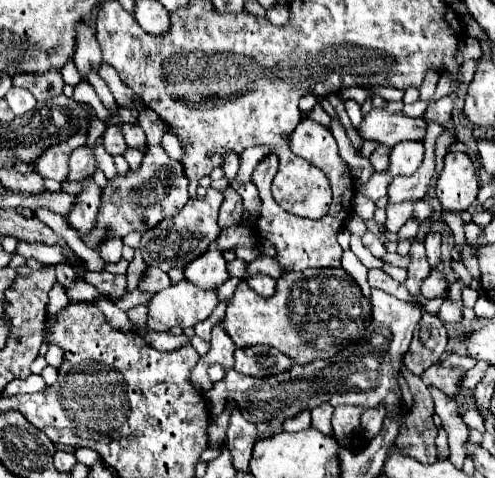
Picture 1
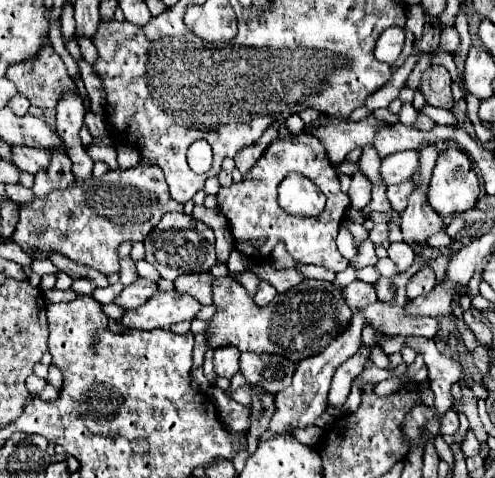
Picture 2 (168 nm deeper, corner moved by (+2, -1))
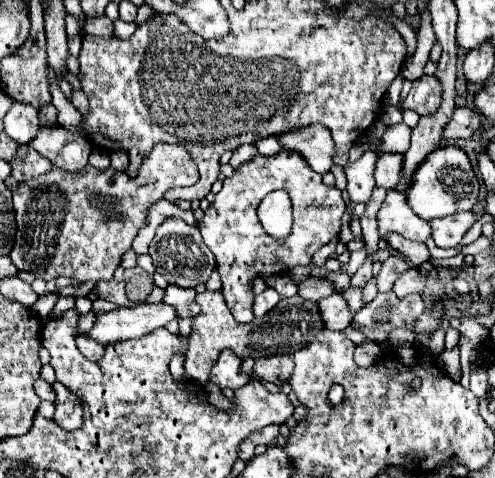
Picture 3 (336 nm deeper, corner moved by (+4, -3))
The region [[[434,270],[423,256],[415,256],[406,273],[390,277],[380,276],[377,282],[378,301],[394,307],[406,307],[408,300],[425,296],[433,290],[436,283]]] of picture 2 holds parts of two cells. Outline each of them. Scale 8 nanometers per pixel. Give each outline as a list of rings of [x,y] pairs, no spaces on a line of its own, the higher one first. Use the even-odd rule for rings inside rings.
[[[416,255],[406,273],[397,273],[390,277],[380,276],[379,280],[374,282],[377,287],[378,301],[394,307],[406,307],[408,304],[406,284],[424,266],[428,266],[428,261],[423,256]]]
[[[424,266],[417,273],[413,275],[411,281],[408,281],[407,285],[407,298],[408,300],[413,300],[418,296],[425,296],[433,290],[436,283],[436,275],[434,270],[430,266]]]

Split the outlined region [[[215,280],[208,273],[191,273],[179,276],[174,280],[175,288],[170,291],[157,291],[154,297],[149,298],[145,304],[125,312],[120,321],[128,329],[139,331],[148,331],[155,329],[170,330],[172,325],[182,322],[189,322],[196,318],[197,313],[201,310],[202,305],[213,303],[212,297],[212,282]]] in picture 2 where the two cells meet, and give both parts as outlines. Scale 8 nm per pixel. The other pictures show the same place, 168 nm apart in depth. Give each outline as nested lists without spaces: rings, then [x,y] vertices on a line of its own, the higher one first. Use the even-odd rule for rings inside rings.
[[[211,272],[184,274],[174,280],[174,290],[190,294],[200,305],[214,304],[212,297],[212,282],[214,280]]]
[[[177,290],[157,291],[145,304],[125,312],[120,321],[128,329],[148,331],[170,330],[172,325],[189,322],[196,318],[202,305],[190,294]]]

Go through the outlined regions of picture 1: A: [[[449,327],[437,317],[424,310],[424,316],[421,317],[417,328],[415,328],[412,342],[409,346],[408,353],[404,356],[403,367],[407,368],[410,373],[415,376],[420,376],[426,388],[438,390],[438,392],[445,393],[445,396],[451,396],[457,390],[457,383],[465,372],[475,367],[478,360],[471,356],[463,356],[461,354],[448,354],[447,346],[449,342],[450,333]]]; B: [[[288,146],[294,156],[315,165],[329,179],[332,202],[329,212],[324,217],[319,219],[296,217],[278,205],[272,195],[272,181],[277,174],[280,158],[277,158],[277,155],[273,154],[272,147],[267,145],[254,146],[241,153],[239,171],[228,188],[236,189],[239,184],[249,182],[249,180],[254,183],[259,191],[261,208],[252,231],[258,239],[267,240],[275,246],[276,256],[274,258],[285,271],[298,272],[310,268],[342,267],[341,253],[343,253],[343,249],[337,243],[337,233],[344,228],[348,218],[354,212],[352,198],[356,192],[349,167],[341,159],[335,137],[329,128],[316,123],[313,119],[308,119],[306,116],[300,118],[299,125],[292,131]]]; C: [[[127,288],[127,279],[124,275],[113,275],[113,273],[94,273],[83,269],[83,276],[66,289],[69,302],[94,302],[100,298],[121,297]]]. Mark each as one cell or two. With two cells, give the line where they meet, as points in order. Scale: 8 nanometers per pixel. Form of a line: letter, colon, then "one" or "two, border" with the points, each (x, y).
A: two, border (447, 353), (435, 363), (431, 363), (420, 376)
B: two, border (272, 154), (265, 156), (254, 167), (249, 177), (250, 179)
C: two, border (80, 277), (92, 284), (105, 296)

